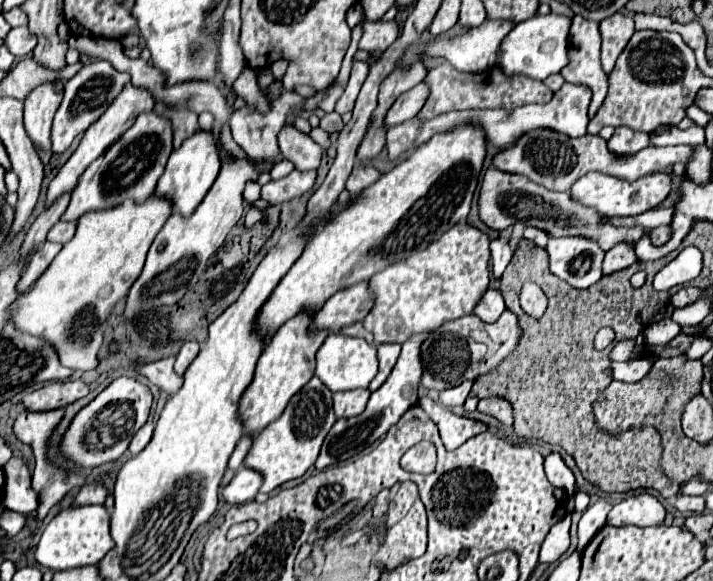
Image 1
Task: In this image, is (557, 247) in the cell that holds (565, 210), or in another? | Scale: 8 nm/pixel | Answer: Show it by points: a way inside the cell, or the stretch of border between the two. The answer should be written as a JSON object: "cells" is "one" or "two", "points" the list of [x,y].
{"cells":"two","points":[[551,237],[575,235],[592,237],[594,240],[597,240],[599,243],[601,243],[601,247],[606,251]]}

